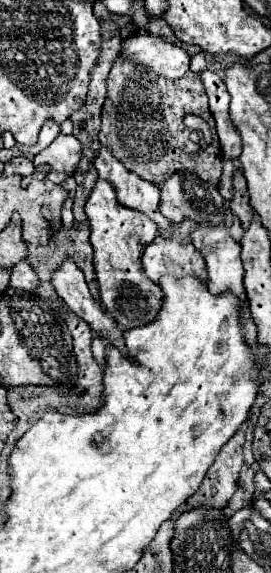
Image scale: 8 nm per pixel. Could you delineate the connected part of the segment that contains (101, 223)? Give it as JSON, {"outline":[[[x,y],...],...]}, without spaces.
{"outline":[[[101,178],[95,182],[95,188],[85,204],[85,214],[91,224],[91,246],[95,250],[95,272],[103,306],[117,324],[127,330],[151,324],[161,310],[163,292],[145,276],[141,256],[145,246],[155,240],[157,226],[143,212],[117,204],[113,186]]]}

